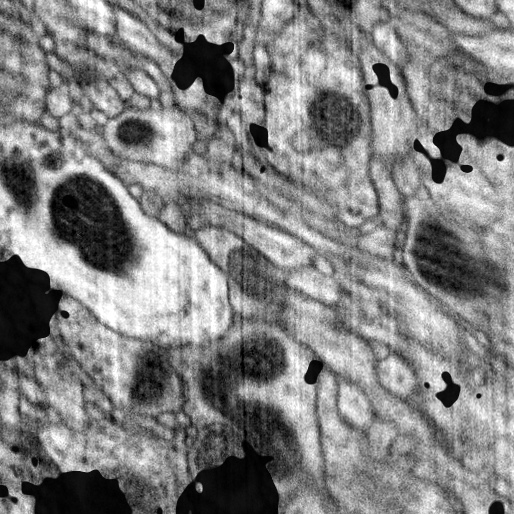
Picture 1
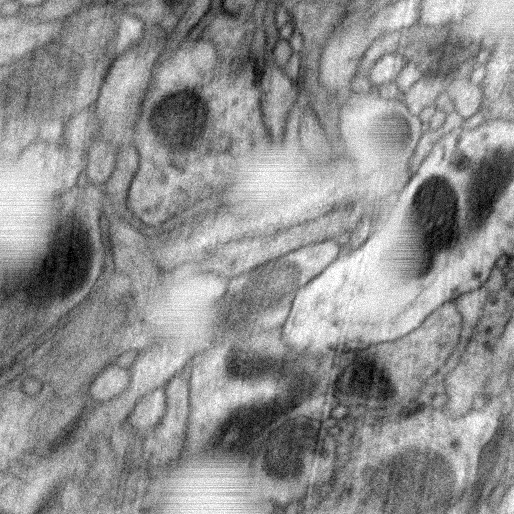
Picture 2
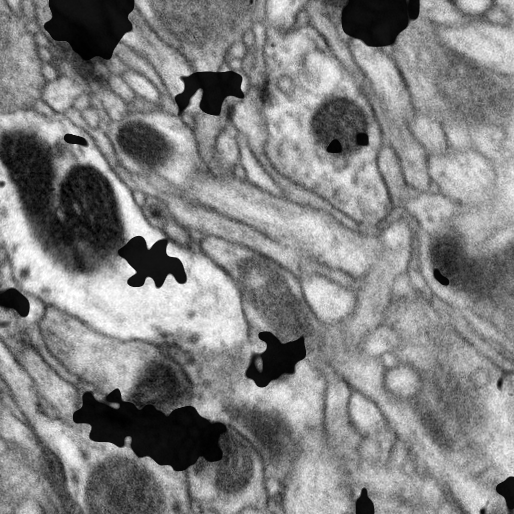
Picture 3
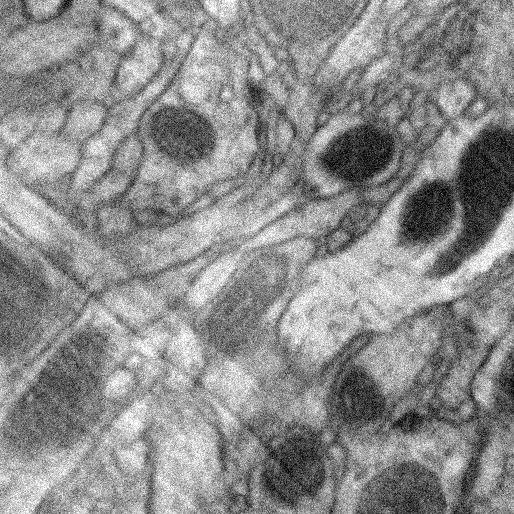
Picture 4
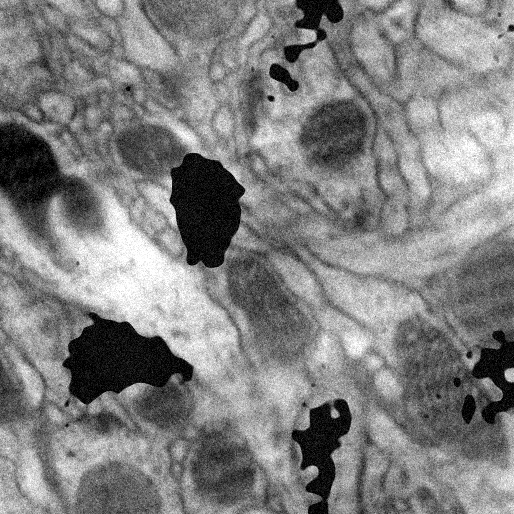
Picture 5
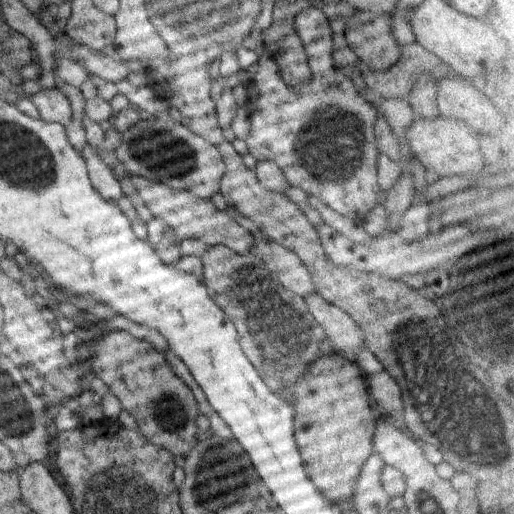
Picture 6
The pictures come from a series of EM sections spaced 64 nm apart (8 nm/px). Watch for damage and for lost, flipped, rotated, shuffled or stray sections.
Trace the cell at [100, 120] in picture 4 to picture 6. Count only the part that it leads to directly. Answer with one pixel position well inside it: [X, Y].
[421, 101]

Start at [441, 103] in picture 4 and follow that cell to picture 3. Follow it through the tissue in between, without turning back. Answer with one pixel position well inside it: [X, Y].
[56, 96]

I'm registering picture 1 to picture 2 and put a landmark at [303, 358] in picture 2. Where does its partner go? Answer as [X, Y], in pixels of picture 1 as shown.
[212, 353]

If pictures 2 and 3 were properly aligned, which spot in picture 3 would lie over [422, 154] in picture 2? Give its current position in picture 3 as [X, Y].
[105, 150]

